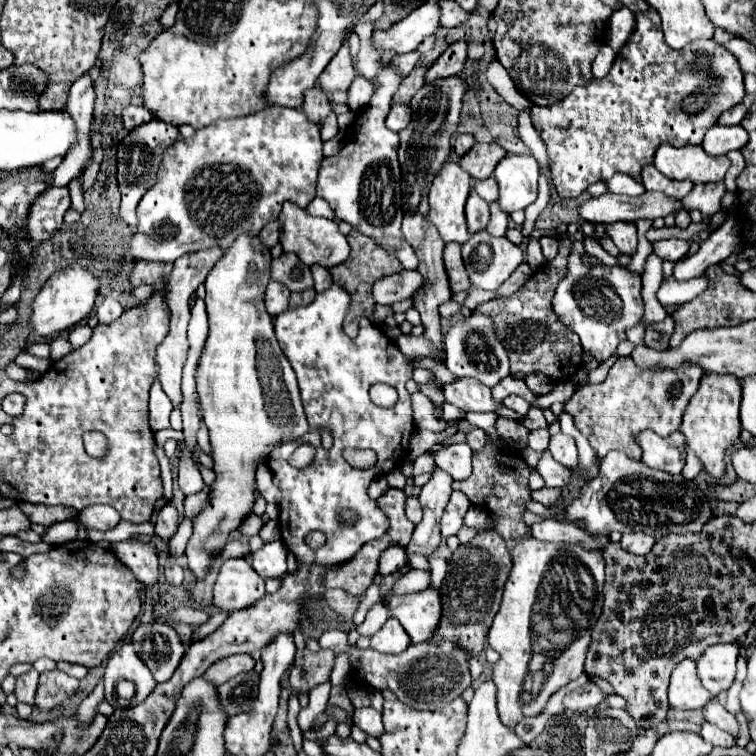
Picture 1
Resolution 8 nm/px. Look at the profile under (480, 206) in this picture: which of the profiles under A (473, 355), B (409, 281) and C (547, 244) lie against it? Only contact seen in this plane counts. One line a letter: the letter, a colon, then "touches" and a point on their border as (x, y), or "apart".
A: apart
B: apart
C: apart

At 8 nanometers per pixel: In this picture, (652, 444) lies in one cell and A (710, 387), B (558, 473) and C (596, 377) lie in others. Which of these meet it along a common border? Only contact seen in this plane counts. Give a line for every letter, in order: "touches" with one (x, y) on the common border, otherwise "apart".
A: touches (683, 439)
B: apart
C: apart

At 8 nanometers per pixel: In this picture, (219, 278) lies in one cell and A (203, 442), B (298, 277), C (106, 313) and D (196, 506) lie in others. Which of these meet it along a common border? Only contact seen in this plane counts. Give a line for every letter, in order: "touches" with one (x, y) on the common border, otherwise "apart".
A: touches (208, 436)
B: touches (269, 269)
C: apart
D: touches (206, 504)

